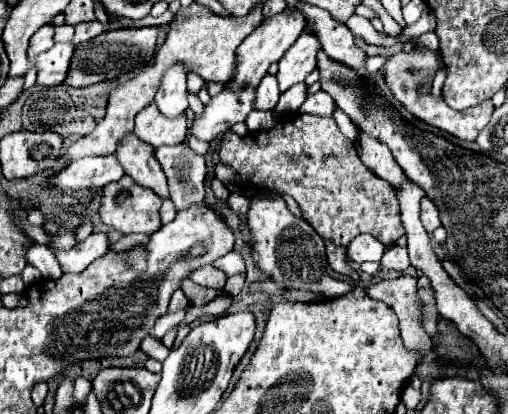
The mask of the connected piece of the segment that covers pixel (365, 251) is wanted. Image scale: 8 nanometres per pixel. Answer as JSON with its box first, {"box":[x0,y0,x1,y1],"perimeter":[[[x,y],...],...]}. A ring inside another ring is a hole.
{"box":[347,234,385,264],"perimeter":[[[359,234],[355,236],[347,246],[347,256],[355,264],[363,264],[367,260],[379,262],[381,254],[385,252],[385,246],[371,234]]]}

